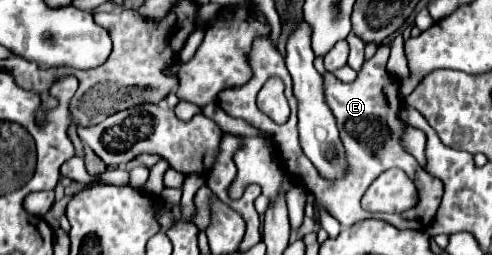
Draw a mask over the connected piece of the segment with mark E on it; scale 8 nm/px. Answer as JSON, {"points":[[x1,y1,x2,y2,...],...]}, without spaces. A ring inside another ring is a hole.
{"points":[[271,35,267,37,257,37,251,53,249,53,249,65,253,71,253,77,249,79,249,83,245,83,245,87,233,87,233,89,225,89,221,91,221,95,217,97,217,105,235,119,243,119,247,121,251,127,259,129,261,133,267,135,267,139,271,141,271,145,275,147,275,155,281,157,281,167,283,171,293,179,295,185,305,187,309,193,313,193,323,205,327,205,327,209,331,209,331,215,341,223,341,227,351,227,353,223,365,221,365,219,383,219,391,225,395,225,397,229,425,229,433,217,435,211,441,203,441,195,443,195,443,187,441,187,441,179,427,175,425,171,421,171,419,163,415,161,415,157,411,157,409,153,405,153,399,145,399,135,403,129,403,121,397,117,397,111,401,107,401,95,399,95,399,83,397,79,393,79,387,71,385,71,385,63,389,59,389,45,381,45,377,49,377,53,367,59,363,63,363,67,357,71,357,79,351,83,341,83,339,79,335,79,333,73,323,73,323,87,325,87,325,101,337,121,339,127,339,135,345,147,345,155,349,161,347,173,341,179,331,179,325,185,325,179,317,173,317,169,309,163,309,159,297,151,295,147,295,125,297,125,297,99,293,95,293,85,291,85,291,77,287,73,283,55,275,49],[269,77,279,77,285,83,285,97,291,105,291,117,287,123,277,125,273,123,259,107,257,107,257,93,259,89,265,85,265,81],[397,167,401,171,407,173,407,177,415,183,417,187,417,195,419,201,413,209,403,211,403,213,367,213,361,209,361,197,367,191,367,187,371,185,373,179,377,179,383,171]]}

